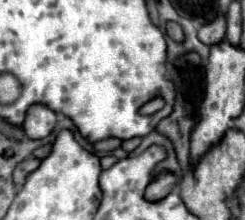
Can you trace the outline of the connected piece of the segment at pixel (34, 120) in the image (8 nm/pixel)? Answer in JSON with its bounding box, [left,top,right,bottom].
[24,105,56,139]

